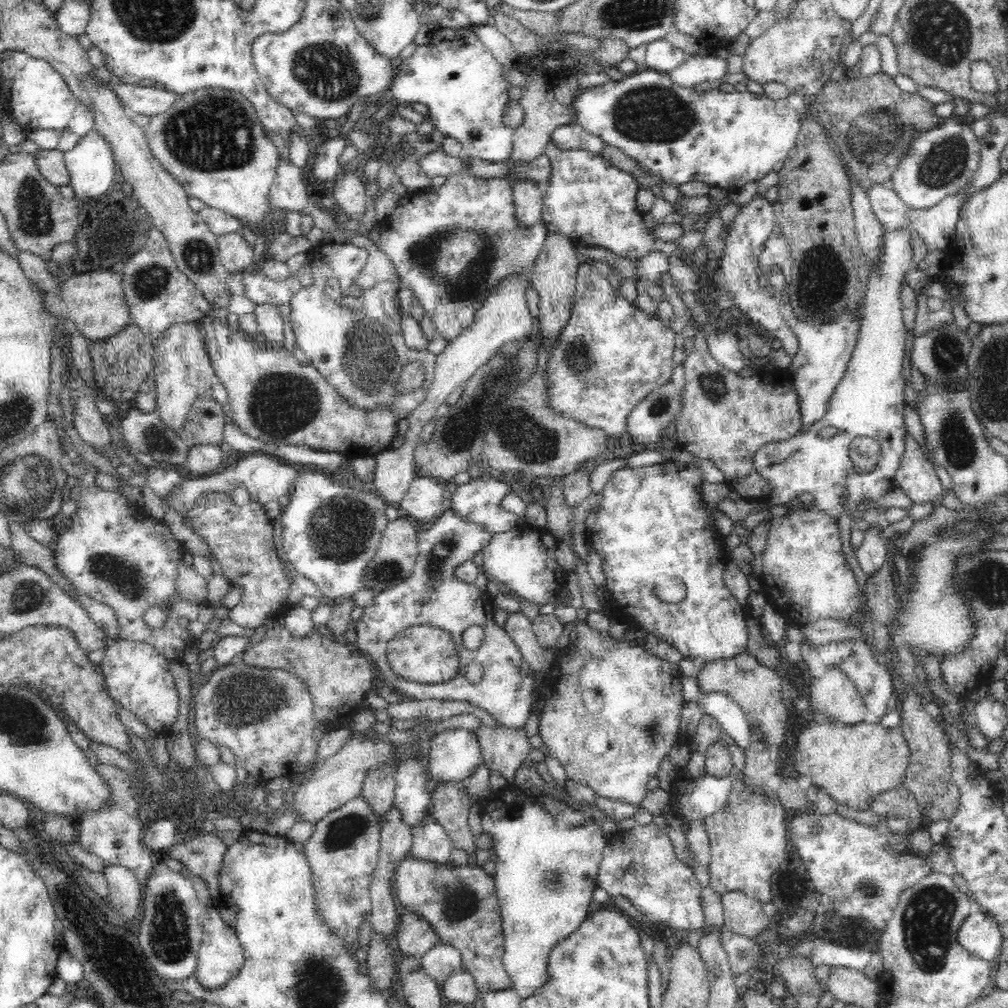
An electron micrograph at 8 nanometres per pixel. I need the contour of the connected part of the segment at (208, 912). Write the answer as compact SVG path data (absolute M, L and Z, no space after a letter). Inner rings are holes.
M211 903L203 908L201 923L203 924L203 938L199 949L196 971L193 974L205 990L216 990L226 986L228 980L234 978L243 968L245 953L242 949L234 926L227 925L220 917L218 904Z

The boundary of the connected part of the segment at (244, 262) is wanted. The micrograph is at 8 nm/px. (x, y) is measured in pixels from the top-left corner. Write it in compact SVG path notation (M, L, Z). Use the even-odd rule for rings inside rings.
M240 232L217 236L219 257L227 272L246 270L251 262L257 260L253 248L248 245Z

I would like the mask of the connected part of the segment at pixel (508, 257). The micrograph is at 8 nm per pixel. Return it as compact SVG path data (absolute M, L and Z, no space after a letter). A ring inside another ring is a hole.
M464 171L460 172L460 174L448 176L445 183L437 189L434 189L434 192L431 190L408 192L406 196L400 199L396 210L379 224L378 231L380 232L380 236L376 244L378 248L382 250L384 254L388 254L390 260L392 260L394 270L396 270L396 274L398 274L398 278L401 280L398 287L410 288L413 296L417 298L419 306L423 308L425 314L430 316L432 322L434 322L436 333L442 336L447 343L452 342L453 339L460 336L460 334L474 322L476 310L482 306L483 300L486 300L486 298L490 296L490 293L494 290L494 286L496 286L498 282L502 282L502 278L508 278L510 274L522 274L522 272L530 272L530 270L533 270L536 258L538 258L538 254L540 254L546 240L546 235L548 234L544 222L527 227L518 223L513 203L513 187L505 178L483 179L470 174L470 172Z

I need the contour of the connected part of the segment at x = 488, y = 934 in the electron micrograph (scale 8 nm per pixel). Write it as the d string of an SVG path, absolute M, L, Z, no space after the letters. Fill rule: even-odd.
M410 855L394 869L394 891L398 905L420 914L433 926L441 942L460 950L461 968L472 973L481 993L513 987L503 964L504 933L495 879L481 865L439 865Z

